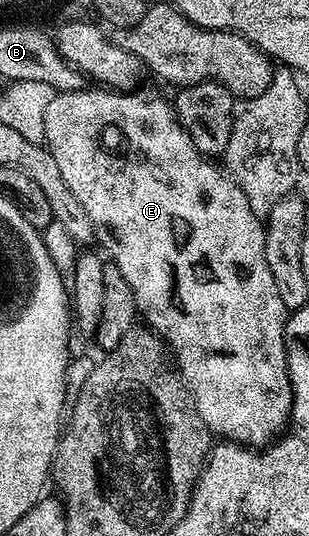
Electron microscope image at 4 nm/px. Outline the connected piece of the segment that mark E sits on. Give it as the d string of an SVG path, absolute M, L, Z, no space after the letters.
M87 86L77 92L59 92L49 103L44 116L45 145L56 158L57 168L73 198L84 207L98 242L100 240L111 251L110 259L119 267L121 274L125 274L125 282L129 282L129 290L133 290L138 315L142 319L144 316L148 320L144 321L164 337L169 345L183 382L195 402L195 409L207 429L227 442L244 446L266 446L284 431L282 428L291 420L291 379L283 337L289 309L281 302L277 285L273 282L273 274L269 270L269 262L265 262L264 221L255 213L253 206L249 206L249 198L245 198L238 182L214 159L197 150L193 138L189 138L183 124L175 117L172 101L168 97L166 100L161 93L154 92L151 88L143 88L144 86L134 90L112 90L107 86L91 87L95 88Z

